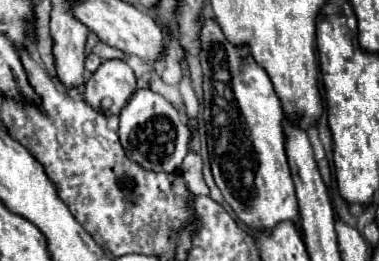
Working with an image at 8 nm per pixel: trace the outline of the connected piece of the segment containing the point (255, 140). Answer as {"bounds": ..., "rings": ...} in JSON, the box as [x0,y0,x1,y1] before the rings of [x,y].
{"bounds":[201,20,299,232],"rings":[[[205,20],[201,32],[201,66],[203,66],[203,98],[205,98],[205,128],[209,144],[209,160],[213,168],[213,178],[221,190],[227,204],[235,210],[237,218],[257,232],[271,232],[279,222],[291,220],[299,226],[299,208],[295,198],[295,188],[285,156],[285,134],[283,134],[283,108],[273,90],[267,72],[253,62],[247,48],[237,48],[229,44],[215,20]]]}

